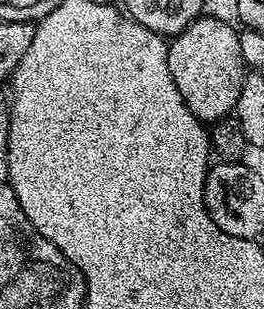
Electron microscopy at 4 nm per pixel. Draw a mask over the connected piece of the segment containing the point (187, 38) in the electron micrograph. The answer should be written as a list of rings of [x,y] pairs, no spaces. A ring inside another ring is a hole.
[[[200,16],[193,24],[189,24],[180,34],[170,39],[167,48],[169,60],[169,76],[173,76],[173,84],[177,84],[177,92],[181,92],[181,100],[204,124],[216,122],[219,118],[228,117],[237,104],[237,96],[241,96],[241,84],[245,77],[245,63],[241,56],[239,30],[219,18]]]

